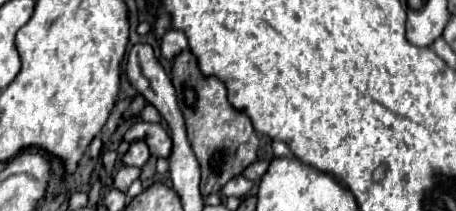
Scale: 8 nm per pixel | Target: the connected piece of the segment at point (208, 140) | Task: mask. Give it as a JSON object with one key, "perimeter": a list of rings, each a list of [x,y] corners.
{"perimeter":[[[190,50],[182,52],[174,60],[172,84],[178,94],[178,106],[184,114],[184,120],[186,120],[188,140],[190,140],[194,154],[196,154],[200,168],[202,168],[202,184],[206,184],[206,180],[210,176],[212,154],[234,150],[244,166],[250,166],[252,162],[256,162],[260,140],[252,128],[250,118],[232,108],[232,104],[226,98],[226,86],[218,78],[206,78],[200,74],[198,62]]]}

